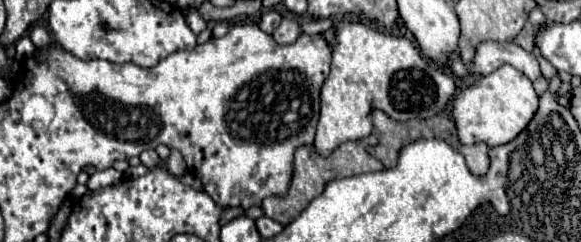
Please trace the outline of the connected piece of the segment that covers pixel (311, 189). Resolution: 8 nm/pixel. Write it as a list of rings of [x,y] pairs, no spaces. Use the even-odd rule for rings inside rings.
[[[367,137],[361,141],[345,141],[343,145],[339,145],[329,157],[321,157],[313,145],[303,145],[297,147],[295,151],[295,161],[293,161],[293,177],[289,183],[289,191],[283,197],[265,197],[261,203],[261,209],[265,211],[267,217],[279,221],[281,225],[291,223],[315,197],[319,197],[323,193],[323,187],[327,181],[331,179],[341,179],[341,177],[349,177],[349,175],[359,175],[359,173],[371,173],[371,171],[381,171],[383,165],[379,159],[375,159],[373,155],[369,155],[365,151],[367,145],[373,145],[375,137]]]

